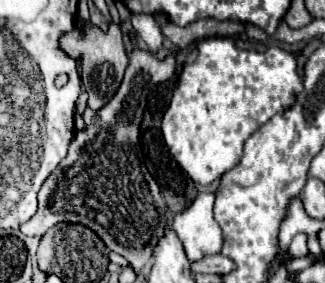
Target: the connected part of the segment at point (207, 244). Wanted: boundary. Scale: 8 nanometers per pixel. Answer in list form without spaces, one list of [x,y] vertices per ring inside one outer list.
[[[198,194],[188,208],[174,216],[174,232],[180,238],[188,260],[196,262],[222,250],[222,230],[212,216],[214,194]]]

